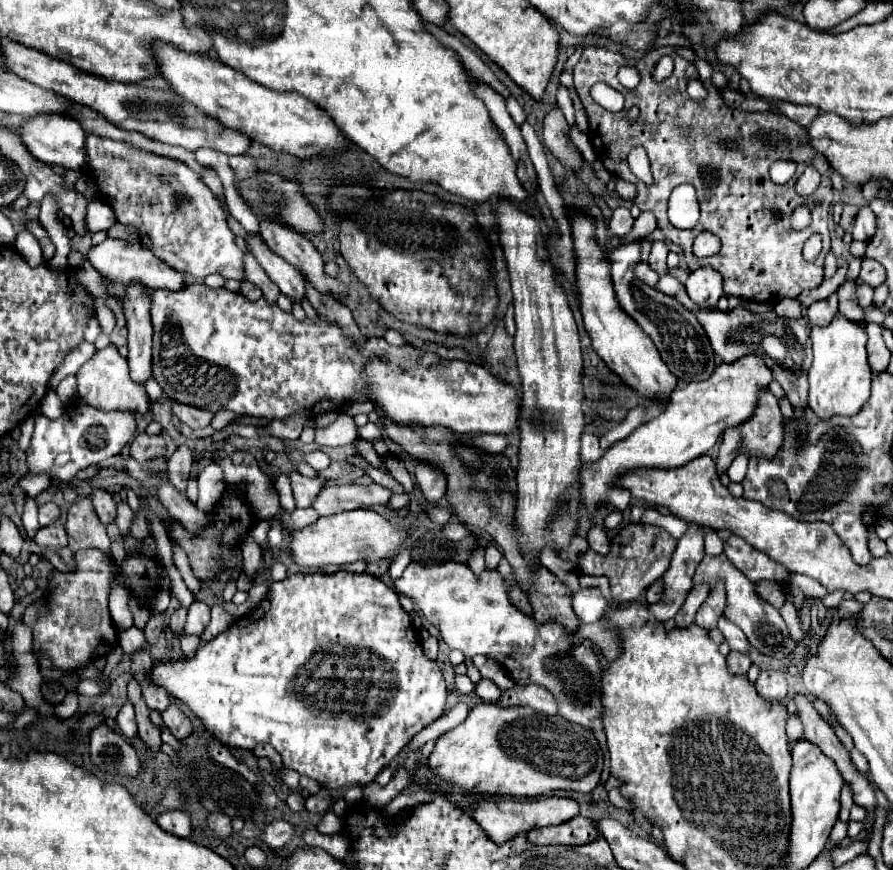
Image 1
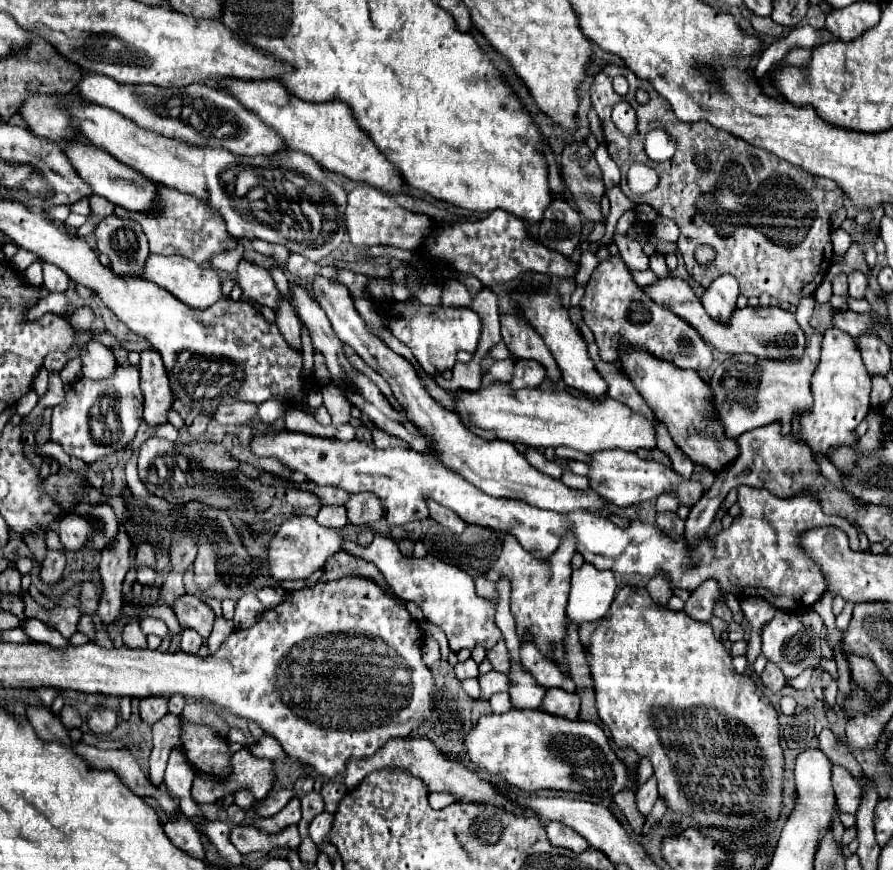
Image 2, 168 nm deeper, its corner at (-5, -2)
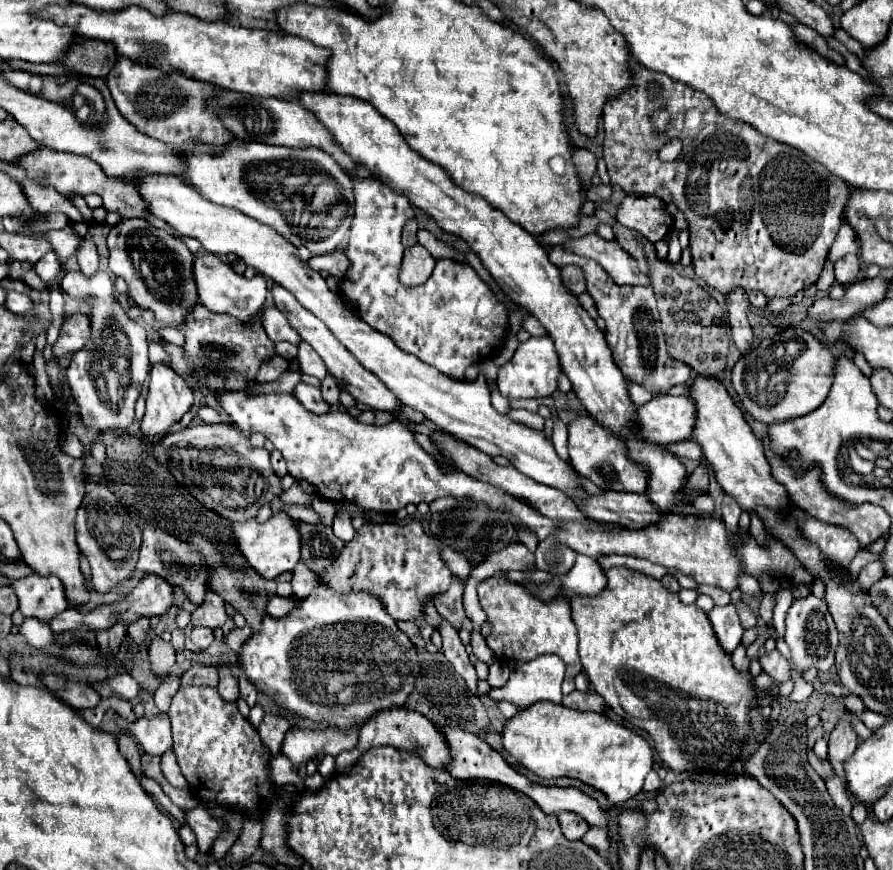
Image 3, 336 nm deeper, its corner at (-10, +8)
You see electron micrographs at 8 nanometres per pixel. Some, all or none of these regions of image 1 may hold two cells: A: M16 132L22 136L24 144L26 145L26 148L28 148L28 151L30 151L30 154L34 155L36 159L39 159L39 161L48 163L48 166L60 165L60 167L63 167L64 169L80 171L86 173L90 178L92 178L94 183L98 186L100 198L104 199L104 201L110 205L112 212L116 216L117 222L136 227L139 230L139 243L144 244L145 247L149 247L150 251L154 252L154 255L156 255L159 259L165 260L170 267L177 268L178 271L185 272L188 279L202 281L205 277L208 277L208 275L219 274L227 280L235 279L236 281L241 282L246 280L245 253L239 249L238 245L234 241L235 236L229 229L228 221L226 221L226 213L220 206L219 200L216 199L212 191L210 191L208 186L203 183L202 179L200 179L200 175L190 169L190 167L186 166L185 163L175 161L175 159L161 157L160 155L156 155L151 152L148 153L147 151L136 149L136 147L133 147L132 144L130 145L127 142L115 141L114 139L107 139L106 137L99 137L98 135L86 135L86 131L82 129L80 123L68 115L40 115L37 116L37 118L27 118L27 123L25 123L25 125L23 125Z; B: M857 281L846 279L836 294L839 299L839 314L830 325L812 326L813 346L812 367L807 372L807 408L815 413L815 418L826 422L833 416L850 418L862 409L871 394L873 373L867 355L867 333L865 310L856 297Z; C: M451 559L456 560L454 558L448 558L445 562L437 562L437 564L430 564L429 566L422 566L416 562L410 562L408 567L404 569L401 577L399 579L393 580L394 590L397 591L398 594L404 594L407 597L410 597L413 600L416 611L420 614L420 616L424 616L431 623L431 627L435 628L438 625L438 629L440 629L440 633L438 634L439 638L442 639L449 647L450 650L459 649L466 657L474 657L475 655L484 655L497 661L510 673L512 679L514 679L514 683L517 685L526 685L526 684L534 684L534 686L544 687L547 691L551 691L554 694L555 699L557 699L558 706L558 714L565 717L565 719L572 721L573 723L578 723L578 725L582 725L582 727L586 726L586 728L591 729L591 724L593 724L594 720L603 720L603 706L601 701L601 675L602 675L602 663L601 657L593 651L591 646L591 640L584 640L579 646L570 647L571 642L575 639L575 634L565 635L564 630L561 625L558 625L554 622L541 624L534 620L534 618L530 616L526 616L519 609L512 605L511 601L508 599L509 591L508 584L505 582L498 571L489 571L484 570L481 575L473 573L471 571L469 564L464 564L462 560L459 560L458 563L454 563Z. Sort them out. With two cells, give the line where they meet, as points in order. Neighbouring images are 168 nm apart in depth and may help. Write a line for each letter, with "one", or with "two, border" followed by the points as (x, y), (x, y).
A: two, border (87, 135), (85, 138), (85, 153), (88, 161), (86, 172)
B: two, border (839, 314), (841, 313), (850, 321), (865, 326)
C: one

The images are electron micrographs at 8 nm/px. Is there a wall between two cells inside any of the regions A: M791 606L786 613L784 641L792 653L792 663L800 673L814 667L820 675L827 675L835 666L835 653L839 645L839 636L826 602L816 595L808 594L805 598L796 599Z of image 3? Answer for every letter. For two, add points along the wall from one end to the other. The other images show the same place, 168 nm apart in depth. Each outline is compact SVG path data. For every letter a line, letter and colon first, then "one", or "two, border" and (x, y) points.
A: one

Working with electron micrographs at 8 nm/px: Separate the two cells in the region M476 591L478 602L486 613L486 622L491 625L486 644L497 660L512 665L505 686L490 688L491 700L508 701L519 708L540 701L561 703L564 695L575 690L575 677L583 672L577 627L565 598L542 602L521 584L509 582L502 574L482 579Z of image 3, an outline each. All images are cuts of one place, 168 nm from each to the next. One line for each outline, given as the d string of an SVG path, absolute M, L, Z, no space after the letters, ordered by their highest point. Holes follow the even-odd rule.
M504 575L482 579L476 586L478 602L486 613L486 622L491 625L486 644L492 649L497 660L513 665L533 661L536 657L554 654L565 666L565 676L561 689L564 695L575 690L575 677L583 672L579 656L579 638L573 623L570 605L565 598L542 602L533 597L521 584L509 582Z
M547 654L523 664L515 663L510 672L509 681L506 682L504 687L490 688L488 696L494 702L508 701L519 708L529 707L529 704L539 703L540 701L562 702L564 694L561 687L565 676L565 666L556 655Z

